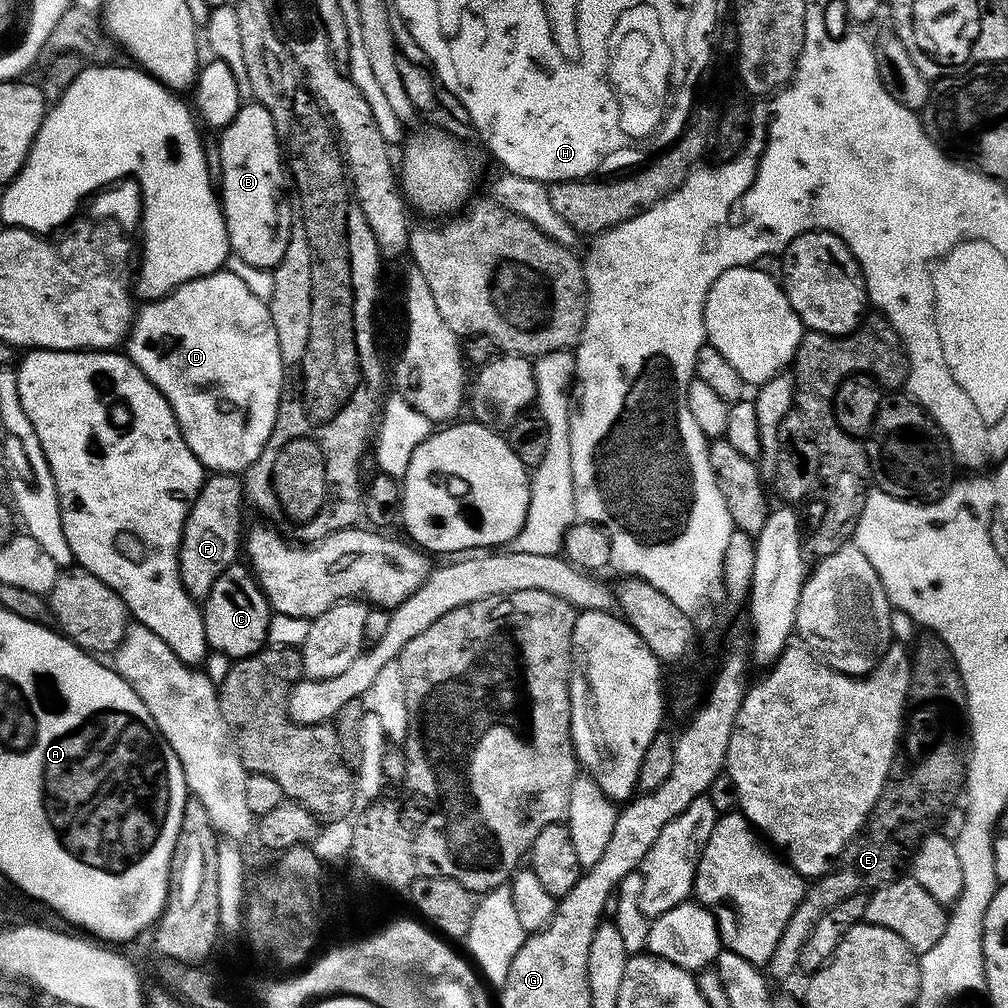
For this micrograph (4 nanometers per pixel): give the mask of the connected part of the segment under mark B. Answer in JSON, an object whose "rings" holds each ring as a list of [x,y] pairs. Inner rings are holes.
{"rings":[[[244,102],[219,135],[222,182],[218,186],[218,199],[228,231],[228,247],[238,258],[250,262],[250,266],[275,269],[290,242],[292,205],[274,118],[270,118],[266,106]]]}

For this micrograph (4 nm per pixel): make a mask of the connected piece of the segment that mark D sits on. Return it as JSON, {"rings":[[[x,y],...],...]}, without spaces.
{"rings":[[[227,270],[211,272],[209,276],[199,276],[186,281],[185,284],[178,285],[160,300],[141,303],[132,321],[132,328],[128,331],[126,355],[170,402],[174,410],[174,418],[182,430],[182,438],[186,438],[186,446],[190,446],[194,458],[198,458],[198,462],[203,464],[209,473],[243,474],[247,472],[249,466],[258,458],[258,454],[262,454],[276,421],[276,411],[280,405],[280,391],[284,389],[284,359],[278,346],[278,334],[274,330],[271,307],[265,301],[258,299],[250,290],[250,286],[242,282],[242,278],[238,278],[233,272]]]}

